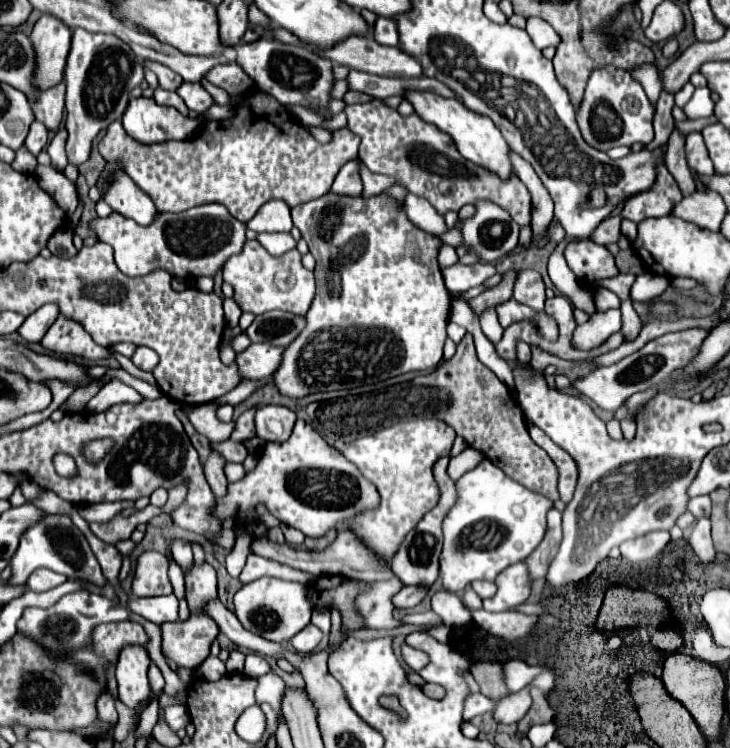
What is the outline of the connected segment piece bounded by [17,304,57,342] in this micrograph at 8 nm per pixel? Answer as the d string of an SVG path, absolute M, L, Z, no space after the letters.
M45 304L37 312L33 312L17 330L25 342L41 342L49 326L57 320L57 306L55 304Z

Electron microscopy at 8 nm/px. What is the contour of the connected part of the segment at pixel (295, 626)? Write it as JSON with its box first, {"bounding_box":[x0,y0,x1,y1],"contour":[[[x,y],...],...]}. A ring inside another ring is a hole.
{"bounding_box":[235,578,313,644],"contour":[[[259,578],[249,584],[245,584],[235,594],[235,616],[241,620],[241,624],[253,632],[263,636],[265,640],[285,644],[291,642],[291,638],[301,632],[309,620],[311,620],[313,606],[307,600],[307,588],[299,582],[287,582],[281,578]]]}

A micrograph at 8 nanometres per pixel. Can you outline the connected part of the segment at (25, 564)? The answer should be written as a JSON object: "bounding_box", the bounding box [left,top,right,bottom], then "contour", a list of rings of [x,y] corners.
{"bounding_box":[7,516,107,588],"contour":[[[45,516],[39,524],[35,524],[33,528],[29,528],[23,538],[21,544],[15,552],[15,556],[11,558],[11,578],[7,580],[9,586],[23,586],[27,582],[27,578],[31,576],[33,570],[37,568],[49,568],[53,572],[65,574],[71,580],[83,580],[83,582],[91,582],[99,588],[103,588],[107,584],[107,578],[101,572],[101,566],[95,558],[95,554],[91,552],[85,536],[81,534],[81,530],[77,526],[73,526],[73,522],[67,516]]]}

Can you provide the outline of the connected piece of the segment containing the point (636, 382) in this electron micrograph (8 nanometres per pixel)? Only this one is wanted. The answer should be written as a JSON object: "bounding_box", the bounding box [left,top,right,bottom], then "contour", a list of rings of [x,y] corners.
{"bounding_box":[573,328,711,412],"contour":[[[689,328],[683,332],[659,336],[651,342],[647,342],[635,354],[619,360],[617,364],[597,368],[593,374],[585,376],[583,380],[573,382],[573,386],[577,390],[581,390],[587,398],[597,402],[597,406],[601,406],[603,410],[615,412],[631,394],[653,388],[653,386],[665,382],[671,376],[671,372],[675,372],[677,368],[685,368],[685,364],[689,364],[689,360],[693,360],[693,356],[697,356],[697,348],[701,348],[701,340],[705,340],[705,336],[709,336],[709,332],[711,330],[705,330],[705,328]]]}

